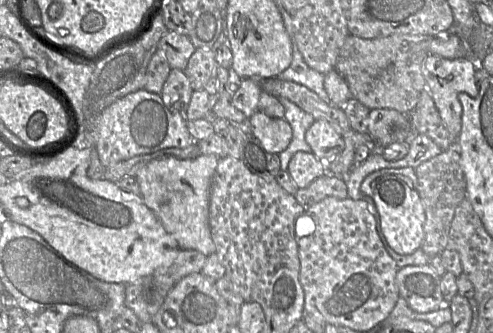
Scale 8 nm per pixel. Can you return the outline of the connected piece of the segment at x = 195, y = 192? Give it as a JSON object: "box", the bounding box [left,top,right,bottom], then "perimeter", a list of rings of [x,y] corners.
{"box":[136,155,219,257],"perimeter":[[[199,155],[191,159],[173,157],[147,162],[136,174],[142,201],[178,242],[181,250],[197,250],[207,257],[216,251],[209,224],[209,200],[213,176],[219,159]]]}

